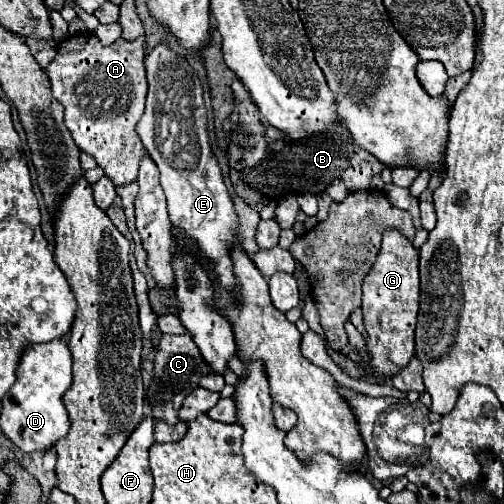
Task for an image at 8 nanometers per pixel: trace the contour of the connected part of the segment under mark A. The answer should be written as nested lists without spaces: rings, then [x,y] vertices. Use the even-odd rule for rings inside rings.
[[[77,34],[57,46],[57,54],[47,66],[53,96],[65,108],[65,126],[75,144],[97,160],[115,186],[135,182],[139,160],[145,154],[135,132],[147,96],[143,44],[145,36],[135,40],[119,38],[115,44],[103,46],[95,34]]]

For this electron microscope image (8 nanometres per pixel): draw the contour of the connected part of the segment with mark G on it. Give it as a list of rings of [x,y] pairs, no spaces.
[[[385,230],[383,232],[383,244],[381,244],[381,250],[377,254],[377,260],[375,260],[373,268],[363,278],[361,308],[363,326],[365,326],[365,332],[367,332],[365,350],[371,356],[365,362],[365,366],[377,378],[395,376],[395,372],[401,372],[401,368],[405,368],[405,364],[415,354],[413,330],[415,330],[417,312],[419,312],[419,262],[417,260],[419,260],[419,252],[411,246],[411,242],[399,230]]]

